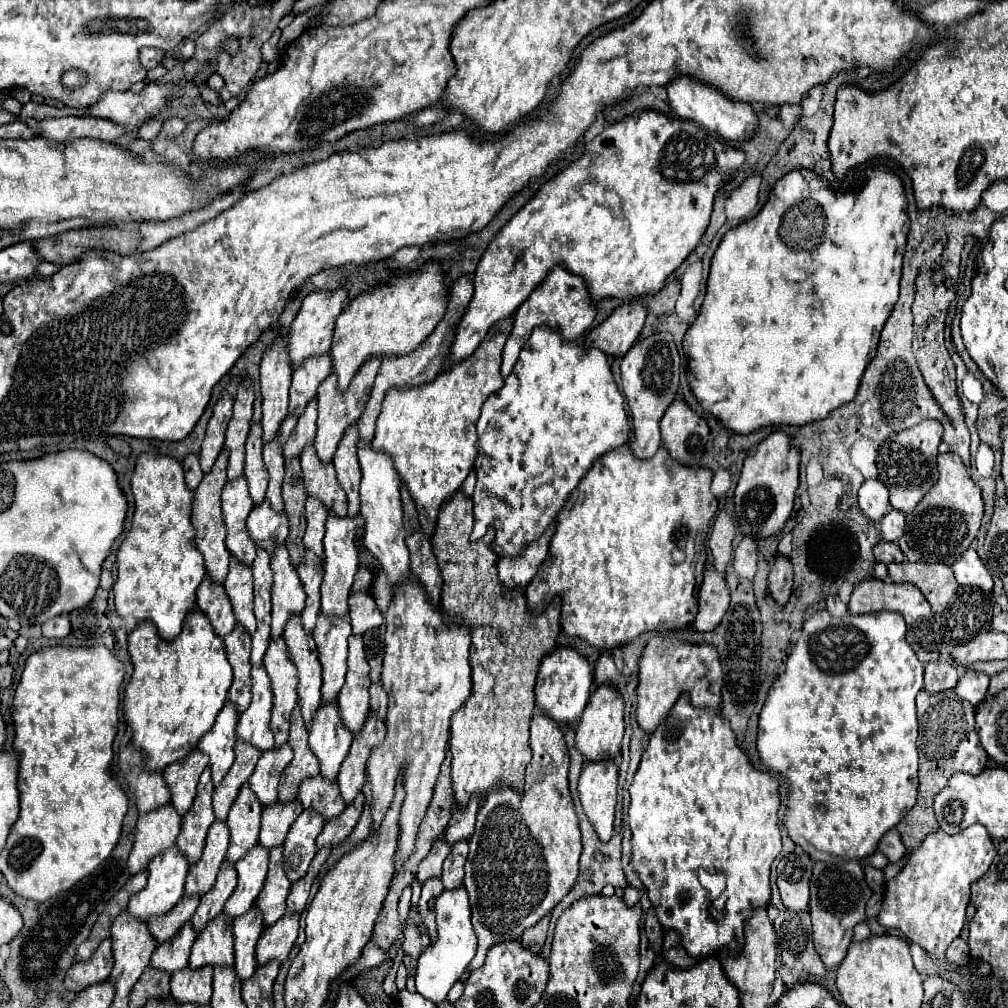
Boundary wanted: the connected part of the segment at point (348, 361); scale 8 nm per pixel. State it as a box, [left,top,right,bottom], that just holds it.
[329,262,447,390]

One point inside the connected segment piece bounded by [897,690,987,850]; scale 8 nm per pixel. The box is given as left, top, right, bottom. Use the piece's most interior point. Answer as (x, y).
(948, 743)

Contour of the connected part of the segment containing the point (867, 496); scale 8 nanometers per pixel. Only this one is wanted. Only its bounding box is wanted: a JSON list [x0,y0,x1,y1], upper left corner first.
[859,480,889,522]

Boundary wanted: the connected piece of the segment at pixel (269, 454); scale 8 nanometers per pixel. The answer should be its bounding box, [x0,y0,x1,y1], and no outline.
[263,416,297,510]

